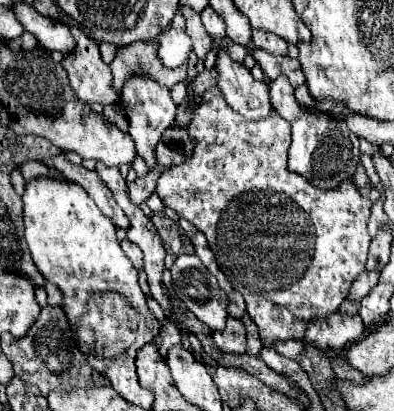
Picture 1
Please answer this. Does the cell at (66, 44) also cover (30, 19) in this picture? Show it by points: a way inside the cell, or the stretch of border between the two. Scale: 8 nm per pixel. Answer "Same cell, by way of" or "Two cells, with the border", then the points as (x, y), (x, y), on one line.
Same cell, by way of (48, 33)

